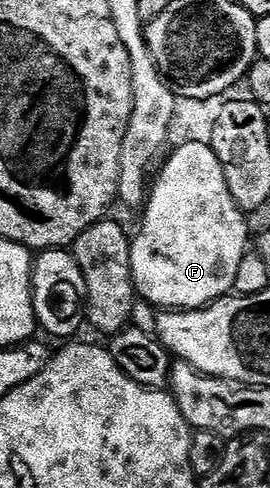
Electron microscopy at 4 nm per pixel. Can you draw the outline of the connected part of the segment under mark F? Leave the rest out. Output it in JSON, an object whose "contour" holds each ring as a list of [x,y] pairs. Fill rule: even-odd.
{"contour":[[[190,142],[189,145],[173,147],[171,149],[172,157],[168,161],[163,161],[164,169],[155,177],[151,185],[146,207],[143,209],[144,221],[140,224],[140,233],[134,236],[132,240],[132,277],[136,283],[136,290],[141,301],[149,300],[160,310],[191,310],[194,308],[205,308],[207,304],[213,304],[215,300],[229,295],[234,289],[234,278],[238,274],[238,265],[242,263],[244,253],[249,251],[250,240],[248,244],[248,224],[246,214],[234,202],[230,194],[230,186],[226,186],[226,174],[222,170],[222,162],[218,162],[218,154],[214,154],[211,144],[202,142]]]}

